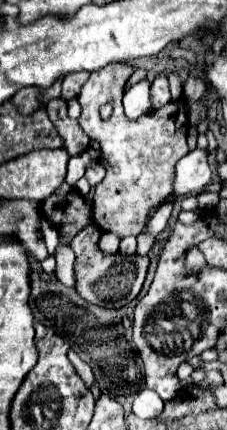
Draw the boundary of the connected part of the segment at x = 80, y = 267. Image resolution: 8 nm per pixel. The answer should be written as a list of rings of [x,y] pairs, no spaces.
[[[94,223],[86,225],[70,245],[76,253],[76,289],[88,303],[120,309],[140,293],[150,263],[148,257],[122,257],[118,253],[104,255],[98,249],[98,229]]]

